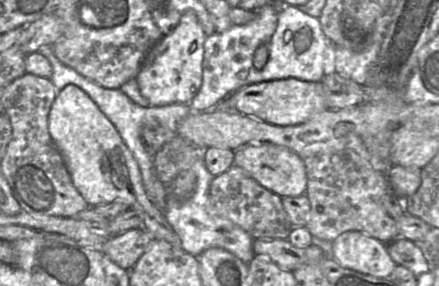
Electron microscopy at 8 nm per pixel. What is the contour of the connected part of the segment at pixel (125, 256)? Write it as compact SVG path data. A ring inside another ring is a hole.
M141 229L110 235L101 250L119 267L130 270L145 252L151 238Z

